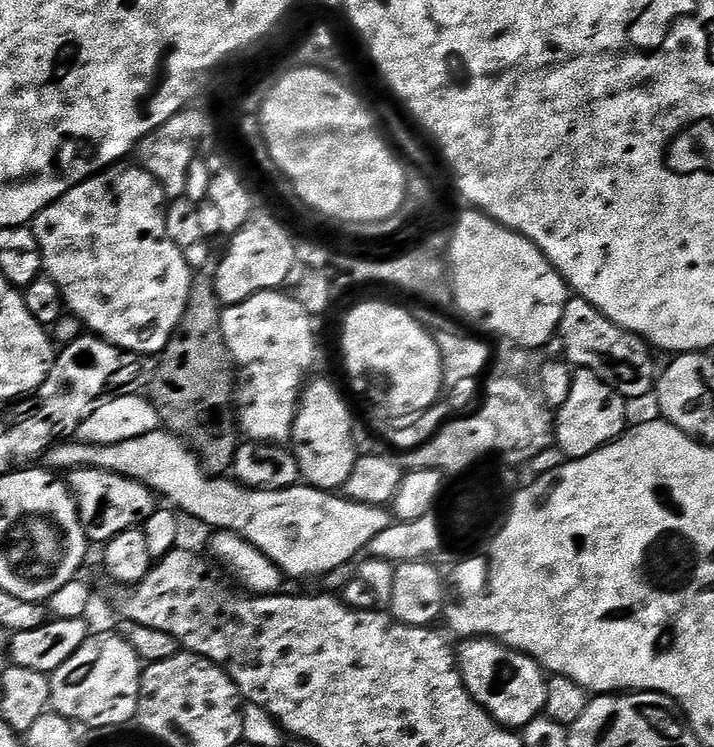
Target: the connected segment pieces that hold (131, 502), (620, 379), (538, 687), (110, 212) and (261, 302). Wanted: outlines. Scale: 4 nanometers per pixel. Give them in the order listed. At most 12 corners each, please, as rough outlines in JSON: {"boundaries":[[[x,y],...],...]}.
{"boundaries":[[[74,468],[85,534],[103,546],[158,507],[152,489],[101,468]],[[569,299],[558,329],[567,363],[625,401],[653,395],[648,341]],[[468,638],[464,689],[501,726],[522,730],[546,706],[548,676],[525,652]],[[121,162],[30,227],[89,333],[149,358],[194,270]],[[284,290],[220,313],[234,411],[283,445],[316,364],[313,317]]]}

